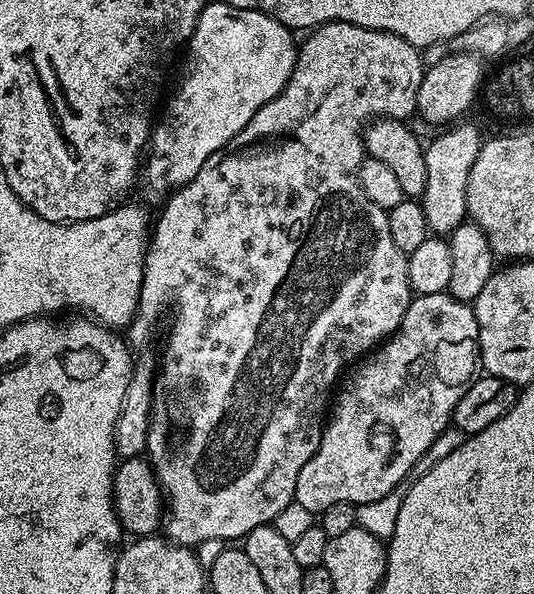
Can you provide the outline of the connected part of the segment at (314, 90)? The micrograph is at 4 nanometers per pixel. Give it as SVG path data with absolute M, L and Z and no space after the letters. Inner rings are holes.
M340 20L321 24L308 36L311 37L304 44L302 41L298 45L299 53L293 74L285 90L277 94L277 98L265 102L265 106L261 106L261 110L257 110L257 114L249 118L249 126L245 126L245 130L241 130L241 134L237 134L220 152L213 153L188 184L174 189L166 197L167 205L164 206L159 221L156 224L154 221L149 236L147 258L143 263L139 308L129 325L129 340L132 345L145 343L150 338L159 315L170 304L175 304L171 333L163 348L163 365L157 368L153 380L151 429L147 432L145 453L169 509L165 516L165 536L173 544L198 546L201 542L210 540L239 542L257 526L274 522L277 514L281 514L281 510L285 510L285 506L294 501L297 474L301 474L305 462L309 462L309 458L317 454L317 446L321 446L323 426L333 400L333 389L340 383L349 366L394 334L397 326L401 326L401 318L405 318L405 310L409 310L413 299L407 265L408 253L397 250L397 245L393 242L387 209L377 206L377 202L370 200L363 192L363 187L359 184L359 168L365 159L363 129L371 121L406 121L407 116L416 115L417 92L421 90L425 71L425 63L419 57L422 56L420 49L414 48L412 44L405 42L405 38L392 32L362 28Z

